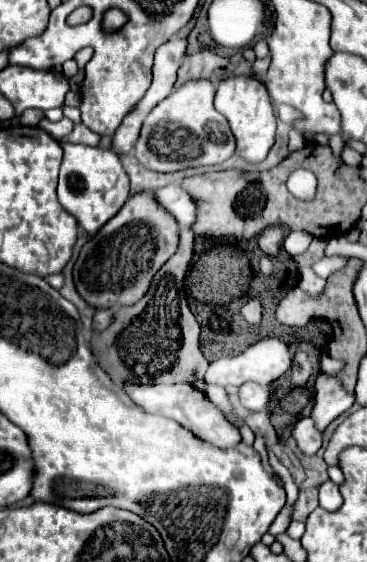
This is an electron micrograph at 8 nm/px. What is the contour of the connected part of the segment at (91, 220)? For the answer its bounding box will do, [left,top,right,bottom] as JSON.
[58,141,130,235]

